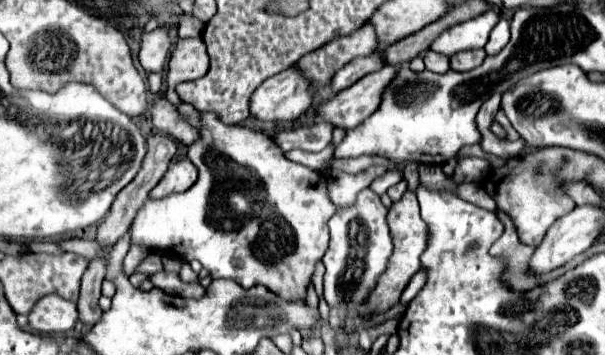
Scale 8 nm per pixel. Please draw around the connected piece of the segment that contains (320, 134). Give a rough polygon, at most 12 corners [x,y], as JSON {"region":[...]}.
{"region":[[324,121],[274,137],[282,151],[322,151],[332,139]]}

